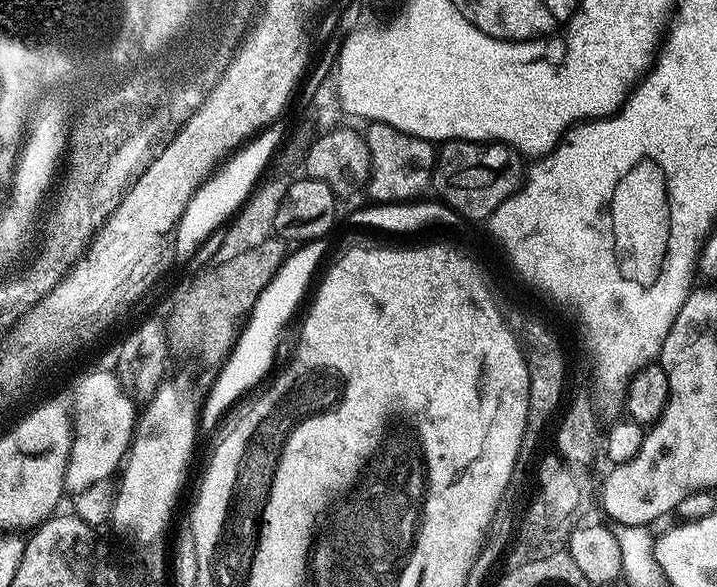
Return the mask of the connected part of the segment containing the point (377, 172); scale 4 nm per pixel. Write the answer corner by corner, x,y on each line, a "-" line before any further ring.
372,122
367,128
368,132
363,133
363,138
370,150
372,172
368,175
366,192
373,196
371,199
382,204
393,204
423,197
423,192
429,191
432,172
436,169
438,152
433,141
411,136
389,124

